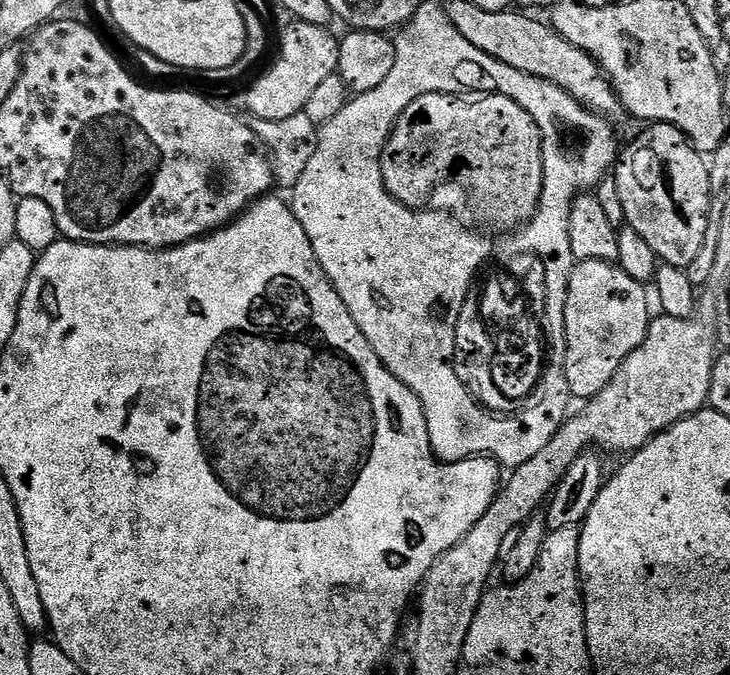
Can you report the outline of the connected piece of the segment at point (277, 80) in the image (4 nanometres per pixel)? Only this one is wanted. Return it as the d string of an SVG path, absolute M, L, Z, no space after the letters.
M293 19L280 36L276 61L257 78L248 92L248 108L258 119L286 119L304 110L310 94L326 78L337 75L340 40L323 24Z

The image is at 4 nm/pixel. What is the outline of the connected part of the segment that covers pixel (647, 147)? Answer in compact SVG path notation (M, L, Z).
M649 123L641 136L636 136L632 144L623 145L614 168L618 194L622 198L622 210L627 227L638 230L646 238L650 250L665 264L673 264L685 269L698 257L702 244L706 242L706 226L710 219L714 185L708 177L709 165L705 157L692 147L686 136L672 124Z

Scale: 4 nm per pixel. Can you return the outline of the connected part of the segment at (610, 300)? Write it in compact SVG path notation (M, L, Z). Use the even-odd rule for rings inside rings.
M581 260L573 267L570 274L570 286L566 294L566 306L564 307L564 313L566 314L566 382L570 382L570 390L577 401L587 402L595 398L598 394L602 394L602 390L606 390L606 386L610 386L610 378L614 378L614 374L618 374L618 366L622 366L622 362L626 362L626 358L631 352L638 350L638 346L642 346L650 323L650 315L648 316L648 296L650 300L649 289L634 278L630 278L630 274L623 272L620 269L619 263L607 264L606 262L598 262L597 260Z

